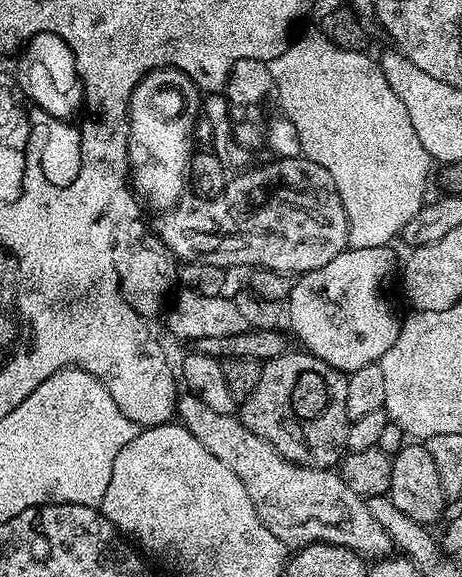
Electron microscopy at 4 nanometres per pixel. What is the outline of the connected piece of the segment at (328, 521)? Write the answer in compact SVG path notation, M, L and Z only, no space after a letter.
M186 391L178 398L177 420L192 435L196 435L197 441L202 444L216 459L224 463L224 467L236 471L240 483L244 483L244 491L248 491L248 499L252 499L252 507L256 507L256 515L280 539L280 543L285 545L287 550L297 551L305 545L314 545L318 541L323 541L329 545L335 545L334 529L342 529L344 523L378 523L369 512L365 498L360 497L348 484L344 483L341 474L334 469L313 469L303 465L294 465L272 443L260 439L234 413L220 415L220 411L212 411L196 395Z

